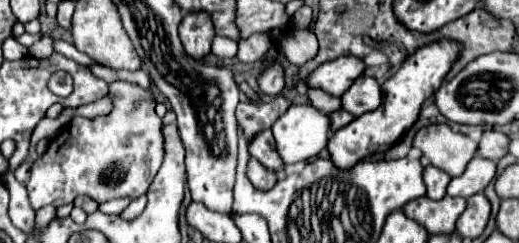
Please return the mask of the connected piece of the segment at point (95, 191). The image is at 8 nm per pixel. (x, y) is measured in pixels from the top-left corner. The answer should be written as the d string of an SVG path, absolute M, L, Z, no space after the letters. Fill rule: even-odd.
M115 82L109 86L113 96L113 112L87 120L75 116L69 130L61 130L43 156L31 166L27 186L33 210L47 204L59 208L71 204L77 196L85 194L95 202L113 198L139 198L151 186L161 160L163 160L163 134L161 118L155 114L155 98L149 90L135 84Z

